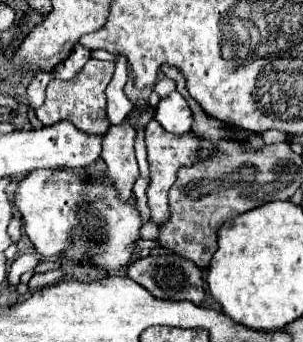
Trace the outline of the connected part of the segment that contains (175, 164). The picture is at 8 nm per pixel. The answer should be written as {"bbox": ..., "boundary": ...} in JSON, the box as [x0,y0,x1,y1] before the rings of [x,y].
{"bbox":[146,121,200,225],"boundary":[[[150,121],[148,127],[146,127],[146,149],[148,149],[148,163],[150,163],[150,185],[146,189],[148,209],[150,209],[152,223],[162,225],[170,217],[168,191],[170,191],[172,183],[176,181],[176,173],[178,173],[180,165],[186,167],[186,165],[194,165],[196,161],[200,161],[200,157],[198,157],[198,137],[192,131],[176,137],[176,135],[166,133],[156,121]]]}

